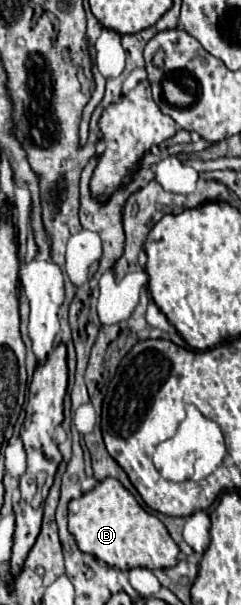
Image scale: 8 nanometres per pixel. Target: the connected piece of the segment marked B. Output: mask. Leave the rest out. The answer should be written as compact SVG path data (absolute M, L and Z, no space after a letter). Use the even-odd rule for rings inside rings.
M116 478L98 482L94 490L70 502L68 528L74 534L80 550L120 570L132 570L138 566L150 570L170 568L178 562L180 550L170 538L166 526L154 514L146 512Z

